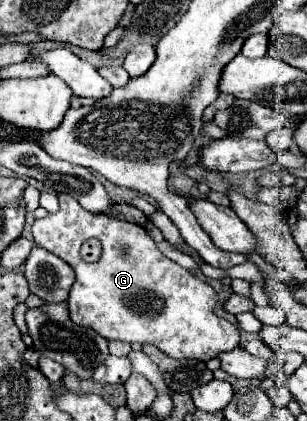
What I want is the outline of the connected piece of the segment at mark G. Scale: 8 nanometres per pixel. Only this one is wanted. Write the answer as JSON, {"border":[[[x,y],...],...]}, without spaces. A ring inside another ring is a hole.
{"border":[[[61,194],[59,204],[61,204],[59,212],[47,214],[45,218],[35,220],[33,238],[35,238],[35,244],[39,244],[45,250],[63,258],[77,274],[77,280],[71,286],[69,300],[67,300],[71,322],[95,330],[105,340],[121,340],[121,342],[129,342],[129,344],[133,344],[133,342],[153,344],[171,358],[193,358],[193,360],[201,360],[201,362],[215,358],[219,352],[233,350],[239,344],[237,326],[225,322],[223,318],[217,318],[213,312],[213,308],[217,304],[215,290],[207,282],[203,282],[201,278],[191,274],[189,270],[185,270],[179,264],[165,258],[157,250],[155,242],[151,240],[151,236],[147,234],[147,230],[143,226],[115,220],[105,214],[91,214],[91,212],[83,210],[81,204],[77,200],[73,200],[69,194]],[[93,236],[101,240],[103,256],[97,264],[87,264],[81,260],[79,248],[81,248],[83,240],[93,238]]]}

